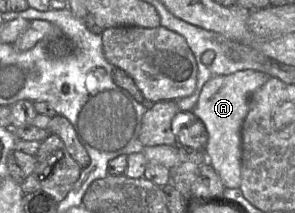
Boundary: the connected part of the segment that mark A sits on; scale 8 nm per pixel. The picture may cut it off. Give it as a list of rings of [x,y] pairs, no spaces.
[[[258,70],[237,71],[211,78],[202,88],[192,113],[206,126],[208,140],[204,153],[225,188],[239,188],[241,184],[242,123],[248,111],[249,99],[268,76]]]

